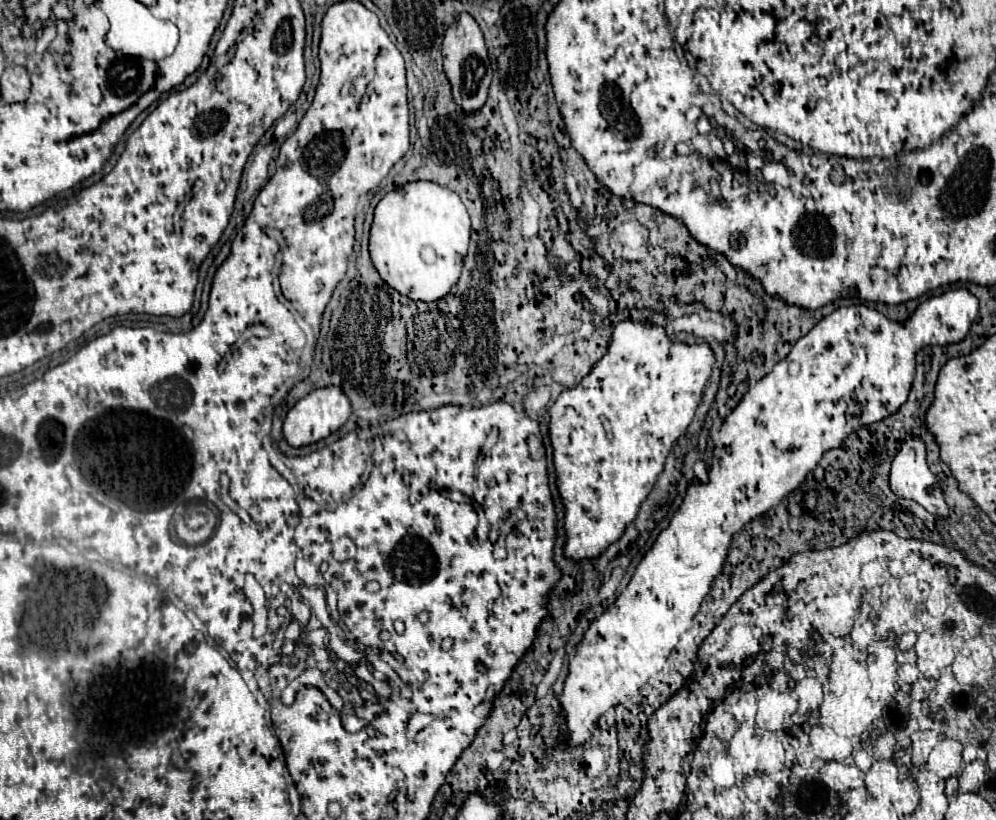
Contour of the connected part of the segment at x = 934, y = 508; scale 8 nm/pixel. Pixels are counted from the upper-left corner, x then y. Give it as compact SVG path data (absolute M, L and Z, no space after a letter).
M910 437L902 445L899 452L891 463L889 484L896 497L916 501L922 505L926 511L946 517L948 515L948 505L944 500L944 482L932 474L926 462L926 447L920 437Z

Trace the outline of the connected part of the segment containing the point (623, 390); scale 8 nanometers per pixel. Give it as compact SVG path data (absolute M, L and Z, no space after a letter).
M626 319L614 327L608 351L592 371L576 387L558 395L550 407L548 431L554 449L556 487L564 503L566 559L576 563L596 559L624 535L662 473L670 449L692 423L714 363L716 355L708 343L672 341L660 325Z

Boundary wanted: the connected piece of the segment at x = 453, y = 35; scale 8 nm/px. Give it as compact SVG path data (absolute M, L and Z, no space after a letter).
M460 13L456 23L448 27L442 43L442 55L444 55L444 71L452 83L452 93L458 105L462 105L462 109L466 111L480 109L486 101L488 85L492 81L492 65L484 43L484 35L472 15Z

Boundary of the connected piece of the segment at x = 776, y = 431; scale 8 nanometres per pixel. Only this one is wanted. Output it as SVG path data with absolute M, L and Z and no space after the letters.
M954 289L940 297L930 297L920 303L916 313L902 325L888 321L882 313L864 305L840 307L832 315L824 317L810 333L798 339L790 355L776 363L764 379L750 387L720 429L714 463L708 473L710 483L694 483L688 487L688 493L680 509L674 513L668 529L658 535L652 549L642 557L616 603L590 625L576 657L570 661L570 675L566 677L560 703L572 745L588 741L590 731L602 713L638 691L662 669L670 651L678 645L680 635L698 613L714 577L720 573L734 533L794 491L818 465L824 451L838 447L854 429L894 415L908 399L914 379L916 351L924 345L948 345L962 341L976 315L978 299L974 299L966 289Z

